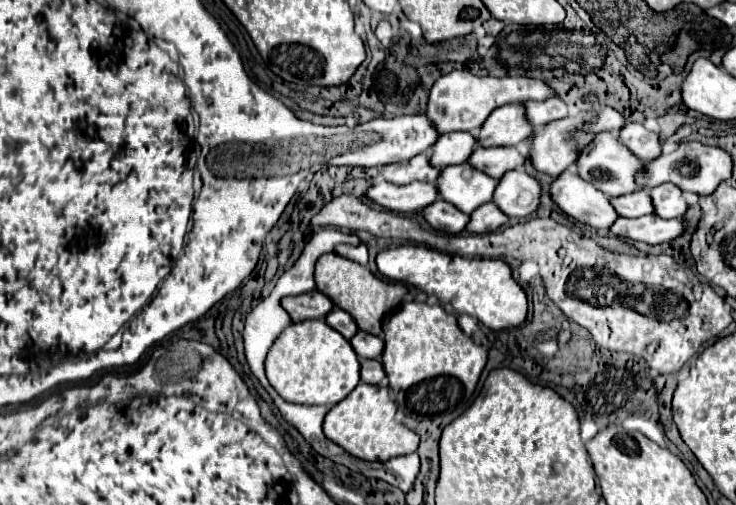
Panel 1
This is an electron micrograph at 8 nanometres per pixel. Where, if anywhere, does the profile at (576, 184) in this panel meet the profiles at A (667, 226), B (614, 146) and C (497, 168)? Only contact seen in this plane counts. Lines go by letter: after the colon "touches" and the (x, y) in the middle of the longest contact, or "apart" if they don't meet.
A: touches (614, 223)
B: touches (600, 189)
C: apart

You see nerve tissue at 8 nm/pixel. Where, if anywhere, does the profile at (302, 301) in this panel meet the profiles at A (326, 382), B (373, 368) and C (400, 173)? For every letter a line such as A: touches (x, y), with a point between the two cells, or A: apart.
A: touches (307, 319)
B: apart
C: apart

